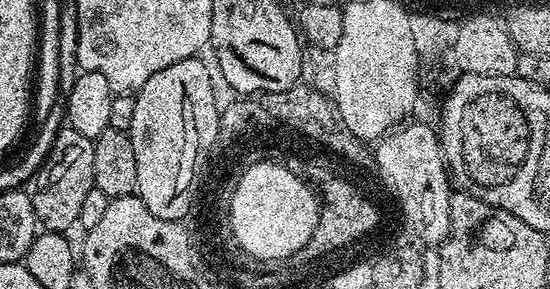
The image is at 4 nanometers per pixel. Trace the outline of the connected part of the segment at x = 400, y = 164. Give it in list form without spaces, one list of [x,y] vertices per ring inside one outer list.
[[[404,122],[393,131],[387,132],[373,147],[377,169],[382,179],[386,179],[387,189],[397,189],[403,208],[411,213],[415,227],[419,229],[418,238],[424,244],[438,245],[447,240],[449,233],[449,205],[453,194],[453,180],[447,170],[447,162],[443,160],[443,148],[439,146],[439,136],[436,128],[427,123]]]

